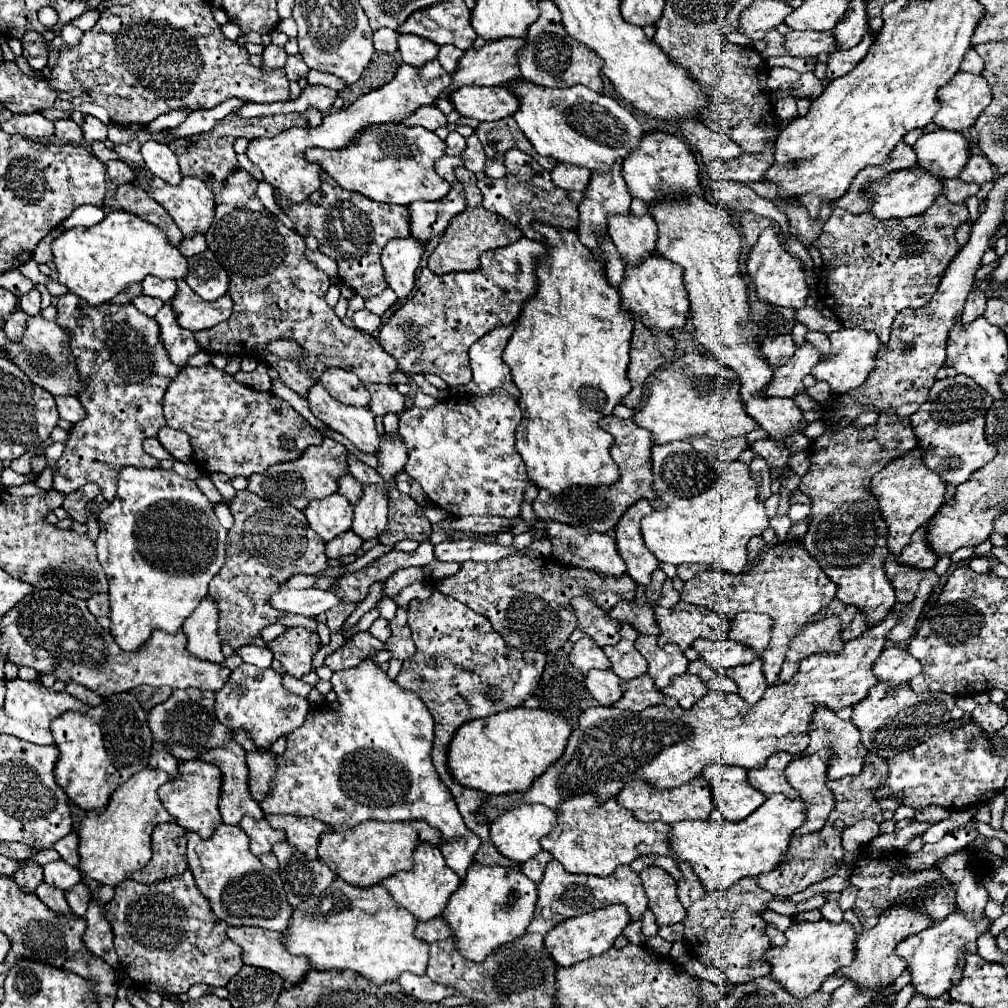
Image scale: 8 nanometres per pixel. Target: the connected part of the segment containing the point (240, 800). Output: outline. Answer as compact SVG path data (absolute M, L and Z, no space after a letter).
M227 740L227 744L211 748L211 752L203 752L201 760L215 764L223 774L219 810L225 824L237 826L243 814L251 814L257 820L263 818L263 810L247 790L245 750L235 740Z

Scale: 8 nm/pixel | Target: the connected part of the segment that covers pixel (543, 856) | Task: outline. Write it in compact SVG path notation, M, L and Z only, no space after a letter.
M541 850L537 856L533 856L531 860L527 860L523 866L521 866L521 872L527 876L527 878L531 878L535 884L539 884L541 882L541 878L543 878L543 870L545 870L545 866L551 862L551 854L547 854L545 850Z

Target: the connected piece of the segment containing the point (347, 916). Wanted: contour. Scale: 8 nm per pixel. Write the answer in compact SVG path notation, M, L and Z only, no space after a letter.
M335 878L319 896L313 896L299 904L299 908L293 910L291 922L285 928L281 942L291 954L305 956L309 964L315 970L353 970L365 980L371 980L371 984L385 984L397 980L403 972L413 974L425 974L427 960L429 960L429 944L415 938L413 930L417 926L417 920L411 916L411 912L399 908L393 900L387 888L381 884L375 884L371 888L359 888L353 884L347 884L341 878Z

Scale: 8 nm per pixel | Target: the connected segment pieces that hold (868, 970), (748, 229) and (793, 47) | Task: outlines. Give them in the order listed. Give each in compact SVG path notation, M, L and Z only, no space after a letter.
M905 900L899 902L895 908L889 908L887 912L883 912L883 916L879 916L879 922L875 928L863 930L857 936L853 964L849 968L841 968L835 976L845 976L861 990L879 990L879 988L891 986L895 982L895 978L901 976L901 972L905 970L905 960L895 954L895 946L901 940L905 940L907 936L925 930L929 924L931 924L929 916L915 910L915 906L911 906Z
M743 214L743 218L741 218L741 230L743 230L745 242L747 242L749 246L753 246L753 244L757 242L759 234L761 234L765 228L769 228L769 226L773 226L773 228L775 228L775 232L781 236L779 226L777 226L773 220L769 220L769 218L755 216L755 214Z
M787 32L783 48L793 58L819 56L823 52L835 52L835 38L831 32Z

